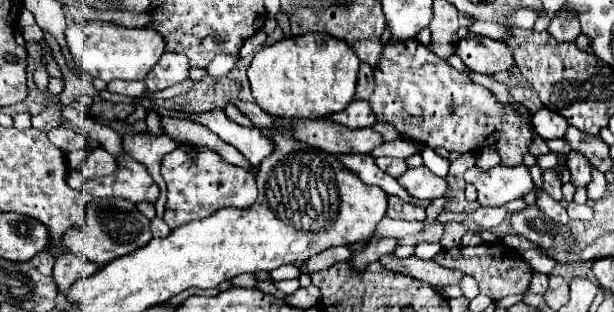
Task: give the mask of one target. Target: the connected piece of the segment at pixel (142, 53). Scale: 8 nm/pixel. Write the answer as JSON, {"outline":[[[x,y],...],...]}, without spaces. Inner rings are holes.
{"outline":[[[88,20],[66,28],[66,42],[74,62],[86,74],[104,82],[112,80],[144,80],[150,68],[164,54],[164,40],[152,28],[124,28],[116,22]]]}

